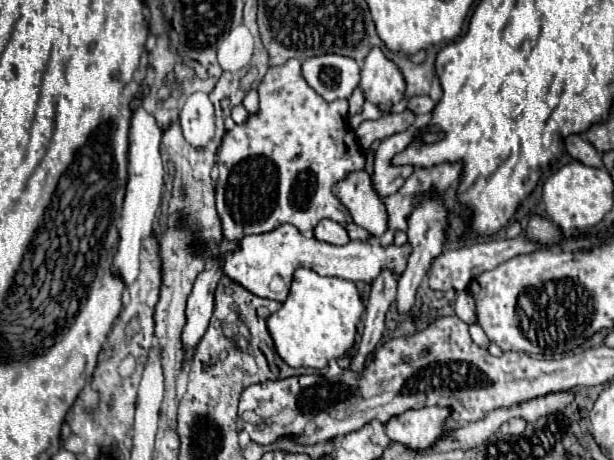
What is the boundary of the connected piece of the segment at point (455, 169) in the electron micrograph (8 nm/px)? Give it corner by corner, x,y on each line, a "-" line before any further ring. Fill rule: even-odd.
441,163
435,167
415,169
413,175
405,181
405,185
395,193
381,197
387,213
389,213
389,229
379,237
381,245
387,247
393,243
393,235
397,229
407,231
407,217
413,211
415,205
419,205
421,197
431,191
433,187
437,191
445,191
453,183
457,183
463,175
463,163

